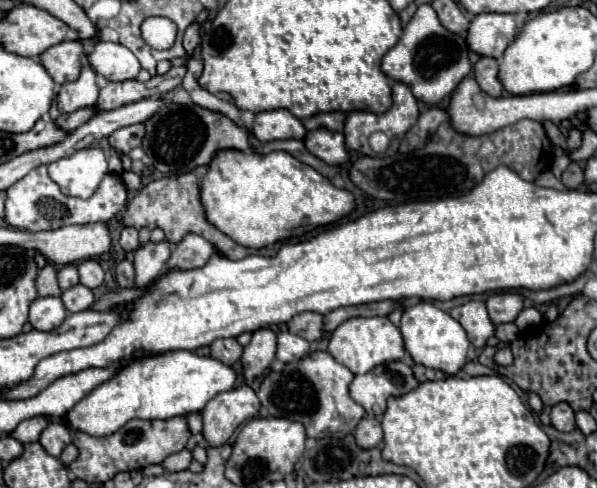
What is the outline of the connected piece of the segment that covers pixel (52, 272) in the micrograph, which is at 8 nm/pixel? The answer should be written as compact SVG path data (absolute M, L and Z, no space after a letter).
M46 264L38 272L36 288L38 288L38 296L60 296L62 294L60 286L58 286L58 272L52 264Z

